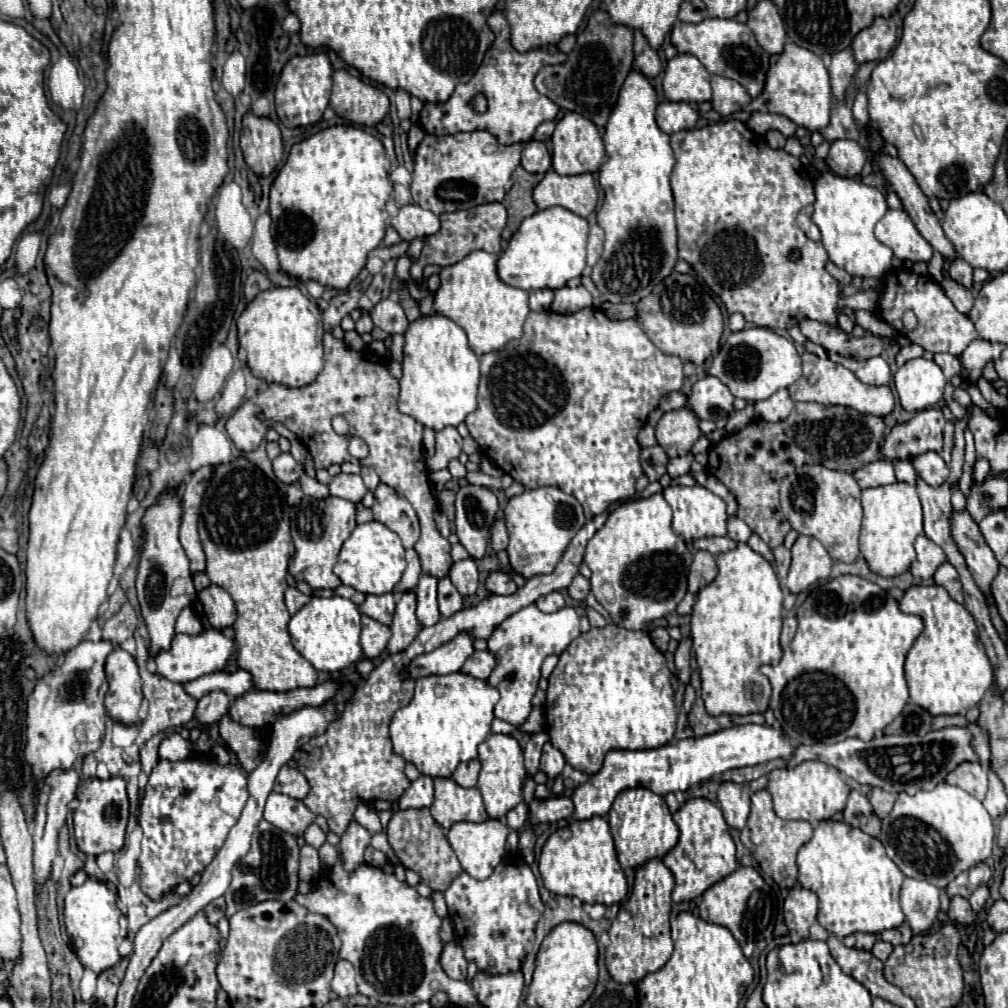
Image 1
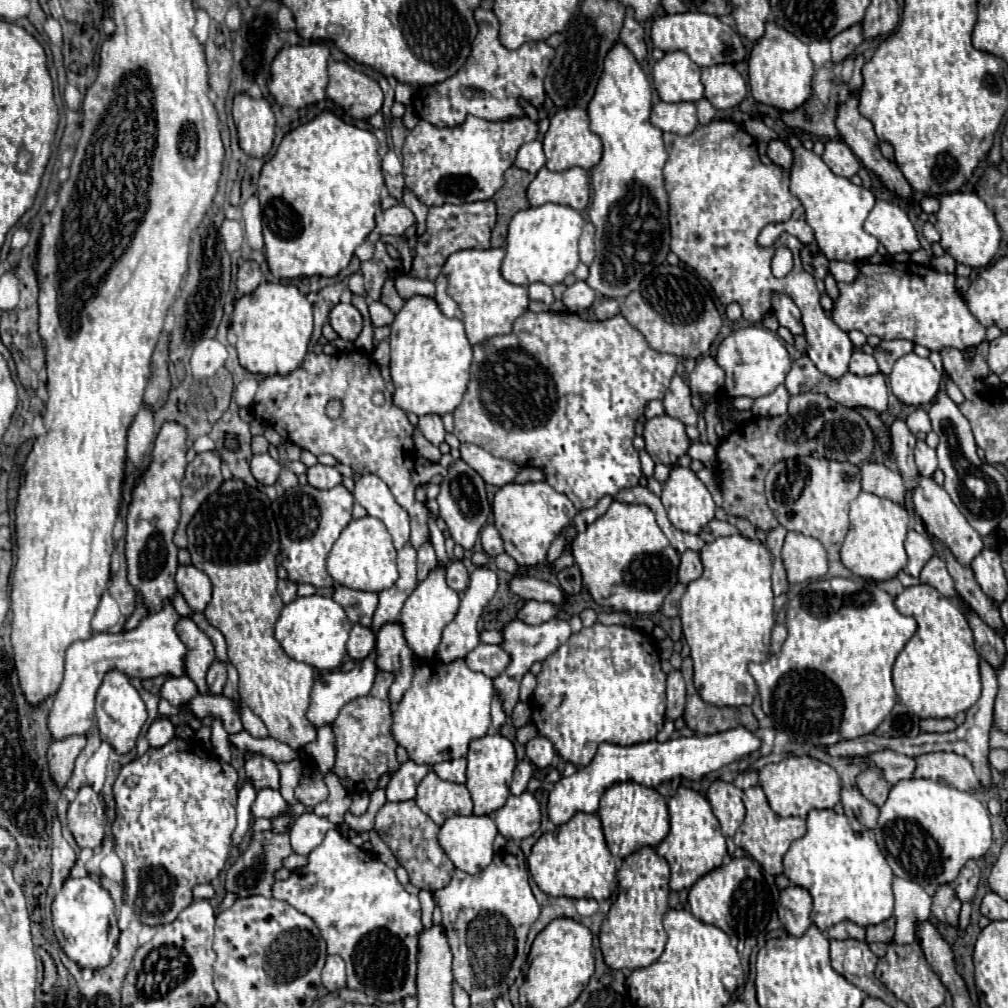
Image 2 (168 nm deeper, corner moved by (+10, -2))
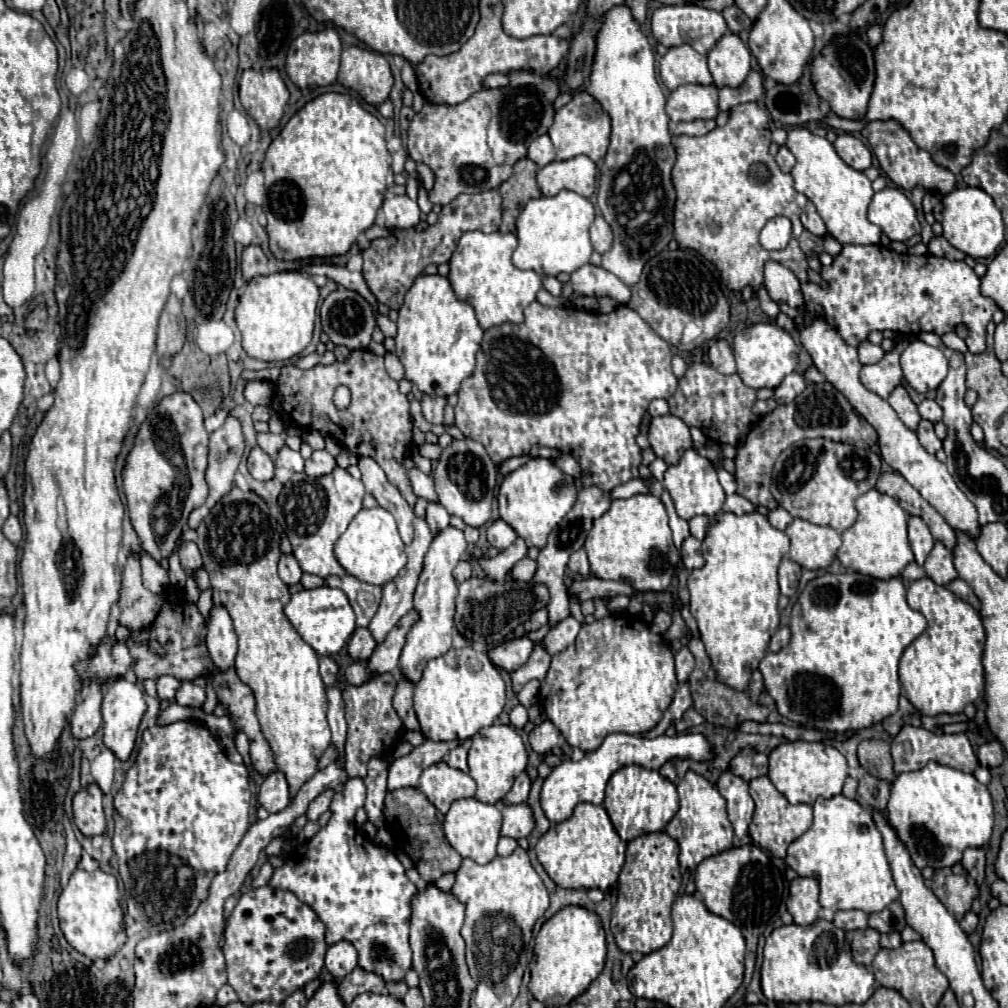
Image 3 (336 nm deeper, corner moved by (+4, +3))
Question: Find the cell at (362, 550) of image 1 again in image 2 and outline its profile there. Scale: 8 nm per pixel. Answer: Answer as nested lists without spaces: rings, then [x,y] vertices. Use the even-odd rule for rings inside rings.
[[[373,516],[351,520],[327,556],[327,572],[337,584],[353,588],[353,590],[381,592],[393,586],[393,582],[399,578],[397,550],[393,548],[391,534],[387,532],[385,524]]]

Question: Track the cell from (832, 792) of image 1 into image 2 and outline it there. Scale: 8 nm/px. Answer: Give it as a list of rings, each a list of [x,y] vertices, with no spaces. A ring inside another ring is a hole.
[[[791,756],[779,764],[767,764],[759,770],[759,786],[763,788],[771,810],[777,816],[807,818],[809,810],[827,810],[839,802],[841,780],[837,772],[811,756]]]

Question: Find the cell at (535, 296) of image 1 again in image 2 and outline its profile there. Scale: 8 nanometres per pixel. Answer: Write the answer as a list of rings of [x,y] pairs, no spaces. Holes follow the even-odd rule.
[[[535,282],[535,284],[529,286],[529,298],[545,302],[545,304],[553,304],[553,300],[555,300],[553,294],[551,294],[551,286],[541,284],[541,282]]]

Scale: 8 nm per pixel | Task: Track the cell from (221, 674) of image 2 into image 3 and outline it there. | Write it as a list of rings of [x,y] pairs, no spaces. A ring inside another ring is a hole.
[[[213,605],[207,623],[207,649],[219,669],[227,669],[235,663],[237,655],[237,635],[233,631],[233,621],[223,605]]]

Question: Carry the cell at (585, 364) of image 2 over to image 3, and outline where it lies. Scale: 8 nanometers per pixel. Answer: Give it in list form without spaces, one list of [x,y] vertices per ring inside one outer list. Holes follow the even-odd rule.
[[[533,301],[527,307],[525,313],[525,321],[515,325],[515,323],[503,323],[503,325],[495,325],[491,329],[485,331],[483,341],[481,341],[481,349],[477,353],[477,365],[475,371],[471,373],[471,377],[467,377],[467,381],[463,381],[463,385],[459,387],[459,401],[455,405],[455,425],[461,429],[461,433],[465,437],[471,437],[475,441],[481,441],[491,457],[491,461],[499,467],[505,459],[509,457],[517,457],[517,455],[527,455],[531,451],[533,445],[545,445],[545,447],[555,447],[563,453],[573,453],[573,457],[581,463],[581,467],[589,473],[581,477],[583,485],[597,485],[603,491],[611,491],[621,483],[627,483],[629,479],[639,477],[639,465],[641,465],[641,449],[635,443],[635,437],[639,433],[639,425],[641,425],[641,417],[647,411],[647,405],[653,399],[669,399],[675,389],[677,389],[677,377],[671,371],[671,357],[673,351],[667,345],[667,341],[663,341],[633,309],[629,309],[627,305],[619,305],[615,311],[611,311],[609,315],[603,313],[593,313],[593,311],[579,311],[573,307],[545,307],[539,301]]]

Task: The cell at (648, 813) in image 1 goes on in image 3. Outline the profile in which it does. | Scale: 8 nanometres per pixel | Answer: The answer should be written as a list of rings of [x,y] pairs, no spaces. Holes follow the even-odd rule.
[[[625,765],[623,769],[615,771],[605,789],[603,807],[607,809],[613,827],[617,829],[623,841],[631,841],[645,833],[663,831],[665,825],[673,819],[679,809],[677,789],[675,785],[663,777],[659,771],[645,769],[641,765]]]

